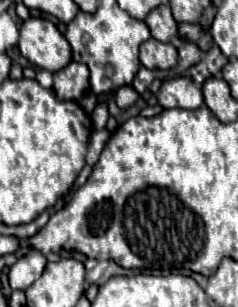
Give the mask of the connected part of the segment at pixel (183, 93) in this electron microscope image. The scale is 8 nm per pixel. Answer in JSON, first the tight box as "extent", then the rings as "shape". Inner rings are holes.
{"extent":[157,78,203,110],"shape":[[[173,78],[163,82],[161,90],[157,92],[157,100],[163,108],[185,108],[195,110],[203,104],[201,88],[195,86],[191,78]]]}

